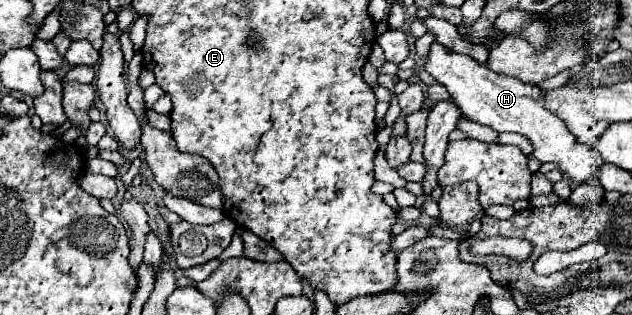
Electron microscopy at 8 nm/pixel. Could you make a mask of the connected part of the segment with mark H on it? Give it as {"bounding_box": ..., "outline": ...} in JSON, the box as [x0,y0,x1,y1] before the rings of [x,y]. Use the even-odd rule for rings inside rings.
{"bounding_box":[426,42,604,184],"outline":[[[438,42],[432,44],[426,58],[426,70],[440,84],[446,86],[448,94],[460,106],[462,114],[472,122],[486,124],[496,132],[518,132],[526,136],[534,146],[534,156],[540,162],[554,162],[558,170],[576,184],[592,182],[598,168],[604,164],[600,154],[586,144],[578,144],[566,122],[562,122],[554,112],[544,108],[544,90],[536,85],[524,84],[516,78],[492,72],[486,64],[478,64],[466,54],[446,50]]]}

